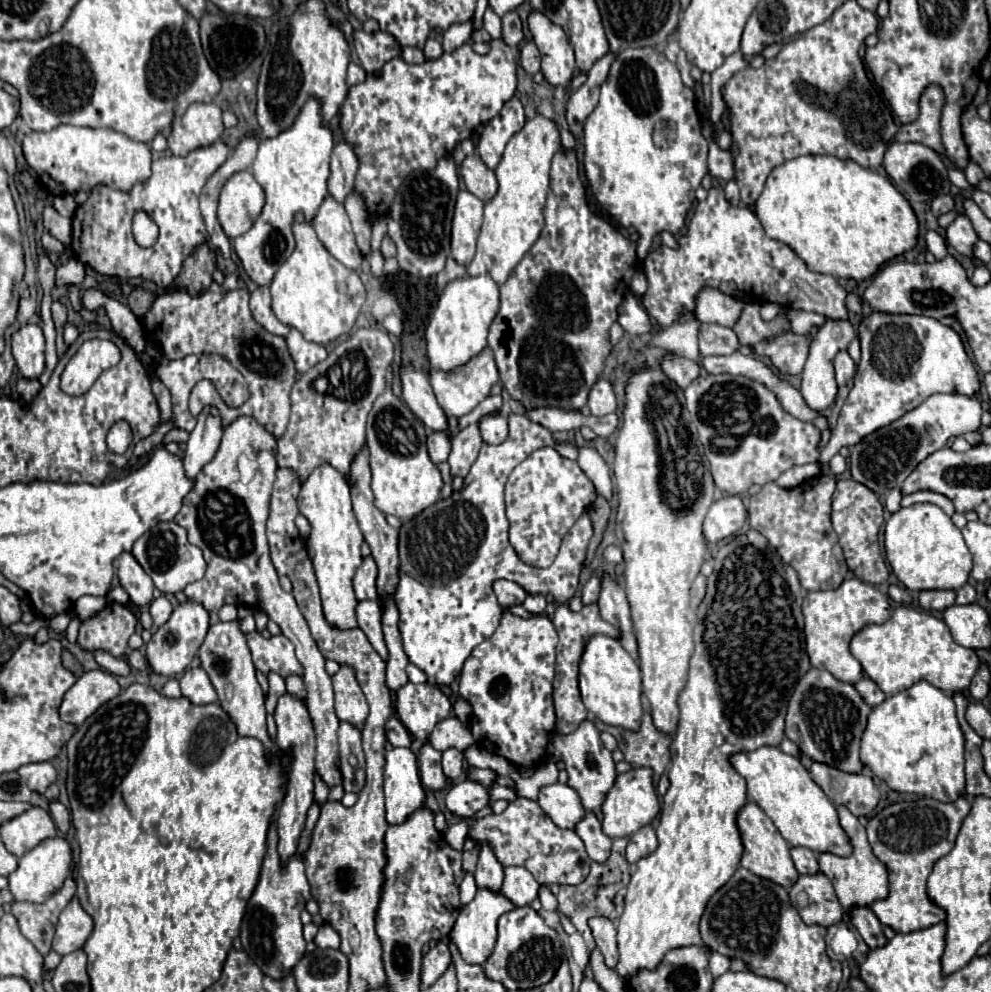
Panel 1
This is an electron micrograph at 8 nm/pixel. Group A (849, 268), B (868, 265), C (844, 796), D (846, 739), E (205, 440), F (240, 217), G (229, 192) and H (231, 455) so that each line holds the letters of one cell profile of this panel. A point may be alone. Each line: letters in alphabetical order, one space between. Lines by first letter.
A B
C
D
E
F G
H

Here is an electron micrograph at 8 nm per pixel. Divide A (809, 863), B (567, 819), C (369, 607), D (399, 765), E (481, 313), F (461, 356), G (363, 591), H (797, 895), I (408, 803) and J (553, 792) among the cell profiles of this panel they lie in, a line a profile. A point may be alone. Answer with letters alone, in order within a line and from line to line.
A
B J
C
D I
E F
G
H

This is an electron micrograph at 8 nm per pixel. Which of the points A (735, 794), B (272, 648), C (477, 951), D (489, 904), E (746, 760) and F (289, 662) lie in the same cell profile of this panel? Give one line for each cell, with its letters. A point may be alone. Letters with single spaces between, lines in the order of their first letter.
A
B F
C D
E

